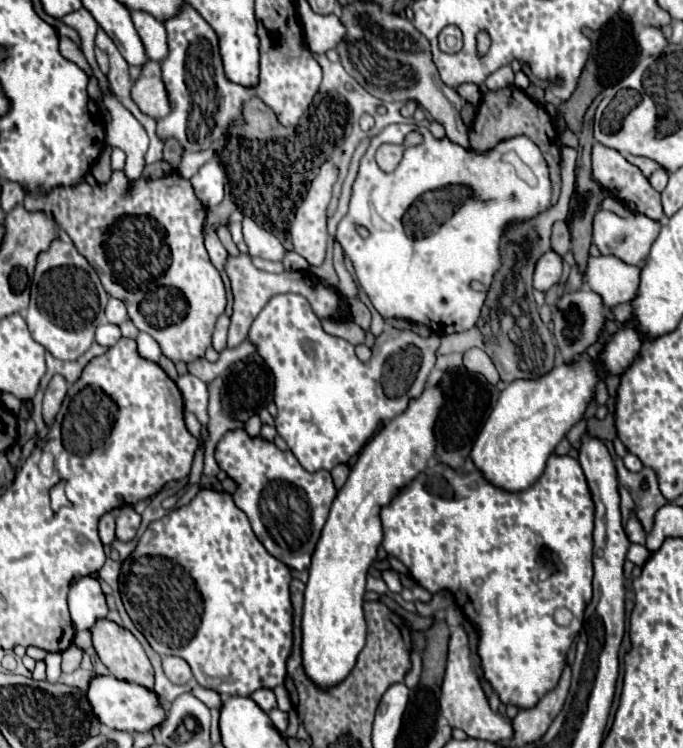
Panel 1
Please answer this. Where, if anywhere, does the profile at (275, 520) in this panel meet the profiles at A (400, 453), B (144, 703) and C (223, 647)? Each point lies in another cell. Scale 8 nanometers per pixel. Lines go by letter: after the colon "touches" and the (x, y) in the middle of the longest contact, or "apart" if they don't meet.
A: touches (321, 531)
B: apart
C: touches (257, 536)

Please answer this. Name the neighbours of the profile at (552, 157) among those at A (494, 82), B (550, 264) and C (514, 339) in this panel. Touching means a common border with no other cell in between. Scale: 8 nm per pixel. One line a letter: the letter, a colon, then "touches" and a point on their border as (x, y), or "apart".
A: touches (498, 88)
B: apart
C: touches (560, 165)

